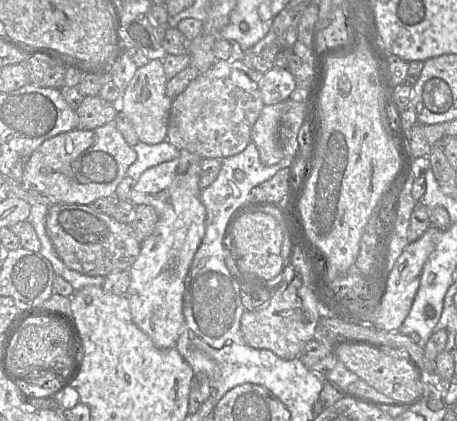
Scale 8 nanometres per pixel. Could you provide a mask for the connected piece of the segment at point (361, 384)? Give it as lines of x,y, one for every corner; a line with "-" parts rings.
337,358
334,368
324,373
324,379
326,382
337,386
342,390
342,393
349,393
374,403
388,403
393,401
392,398
378,392
348,370

